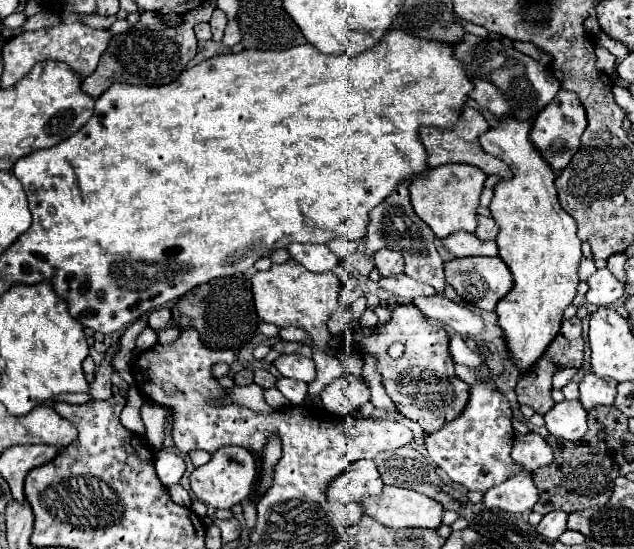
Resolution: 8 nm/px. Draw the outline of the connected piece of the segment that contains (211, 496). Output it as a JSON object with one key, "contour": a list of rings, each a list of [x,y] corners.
{"contour":[[[226,446],[220,448],[216,454],[212,454],[212,460],[200,468],[196,468],[190,474],[190,486],[198,500],[202,500],[206,506],[214,508],[232,508],[234,504],[240,504],[250,492],[256,476],[256,460],[254,454],[240,446]]]}

